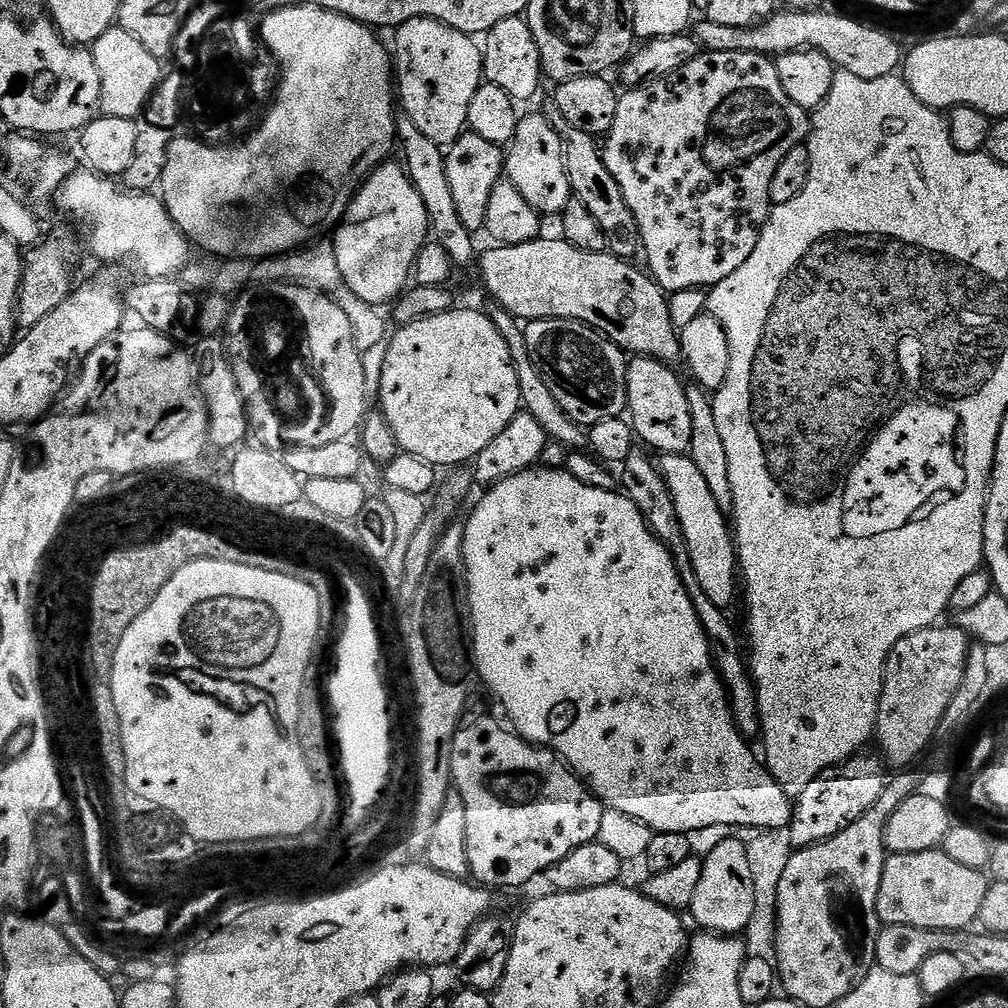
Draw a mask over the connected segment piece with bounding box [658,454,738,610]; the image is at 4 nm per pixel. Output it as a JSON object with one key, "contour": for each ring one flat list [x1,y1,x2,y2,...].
{"contour":[[668,454,659,461,658,467,674,502,682,533,688,543,694,573,698,576,699,585,715,606,728,610,732,599,738,596,738,561,734,532,730,527,729,517,718,506,710,485,694,466,692,457,687,454]]}

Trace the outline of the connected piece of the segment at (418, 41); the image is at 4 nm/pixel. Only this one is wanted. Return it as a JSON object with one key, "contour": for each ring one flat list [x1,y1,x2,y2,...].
{"contour":[[414,18,395,29,394,80,398,85,398,104,427,138,441,146,451,146,465,131,470,110,470,98,480,89,484,74,484,53,481,45,465,32,454,30,437,20]]}

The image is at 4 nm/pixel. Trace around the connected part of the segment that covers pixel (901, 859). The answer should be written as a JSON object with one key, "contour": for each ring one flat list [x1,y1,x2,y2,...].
{"contour":[[943,850,914,854,897,852,884,861,876,912,884,926,901,924,931,931,967,929,977,923,982,902,986,902,989,883,984,872,970,870,970,866,958,866,958,862]]}

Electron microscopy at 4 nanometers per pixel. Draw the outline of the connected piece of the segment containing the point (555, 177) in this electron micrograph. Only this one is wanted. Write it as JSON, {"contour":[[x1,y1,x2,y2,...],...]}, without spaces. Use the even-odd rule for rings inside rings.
{"contour":[[547,115,520,116,512,143,506,148,506,180,516,187,526,202,530,202,530,206,534,206,536,212,545,217,563,213,569,200,573,199,572,187,566,178,566,166,562,162,560,135]]}

